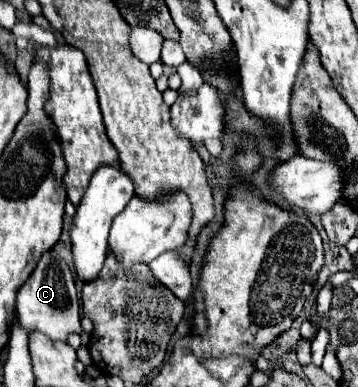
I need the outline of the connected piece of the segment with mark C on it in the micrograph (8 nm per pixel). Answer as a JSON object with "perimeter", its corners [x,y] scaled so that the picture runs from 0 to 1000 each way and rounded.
{"perimeter":[[[126,651],[103,677],[103,693],[87,703],[81,724],[59,739],[47,760],[47,817],[75,858],[109,853],[142,879],[187,879],[187,863],[226,858],[221,832],[221,770],[204,729],[198,693],[154,651]]]}

